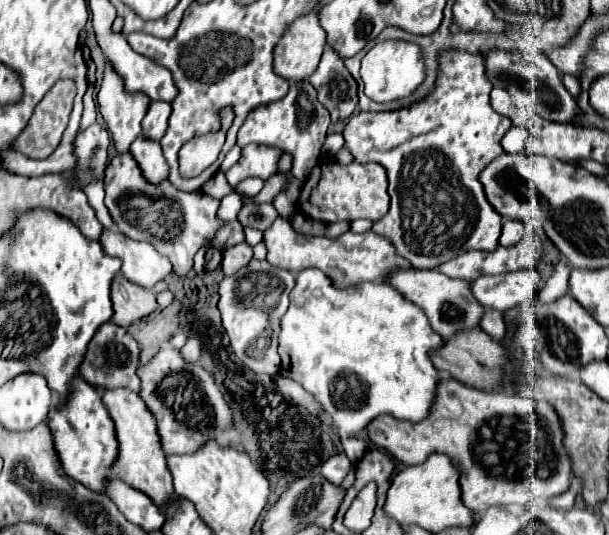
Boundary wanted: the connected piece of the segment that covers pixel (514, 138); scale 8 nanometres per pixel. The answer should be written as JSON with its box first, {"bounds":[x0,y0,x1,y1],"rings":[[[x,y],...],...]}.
{"bounds":[501,127,527,153],"rings":[[[511,127],[509,133],[503,137],[501,145],[505,153],[525,153],[525,141],[527,141],[527,133],[521,127]]]}

